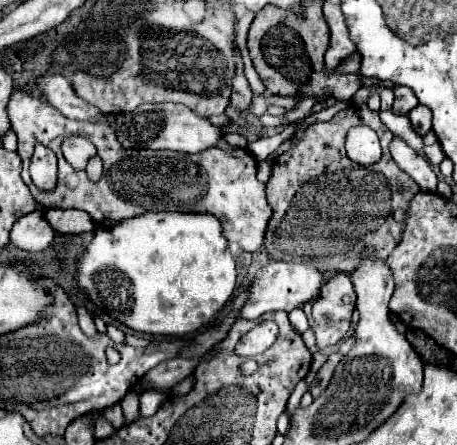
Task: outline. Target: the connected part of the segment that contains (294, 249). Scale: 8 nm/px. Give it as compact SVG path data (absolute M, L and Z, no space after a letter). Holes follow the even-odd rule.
M351 104L329 122L311 124L303 140L273 162L273 178L267 182L267 198L273 206L273 216L265 232L269 256L285 262L313 262L329 274L351 274L359 268L365 252L373 252L385 260L403 230L403 226L393 220L393 206L407 206L413 194L421 190L391 158L391 140L393 134L389 134L379 114L371 112L367 104ZM359 124L373 128L381 140L383 156L373 166L361 168L347 158L347 130Z

